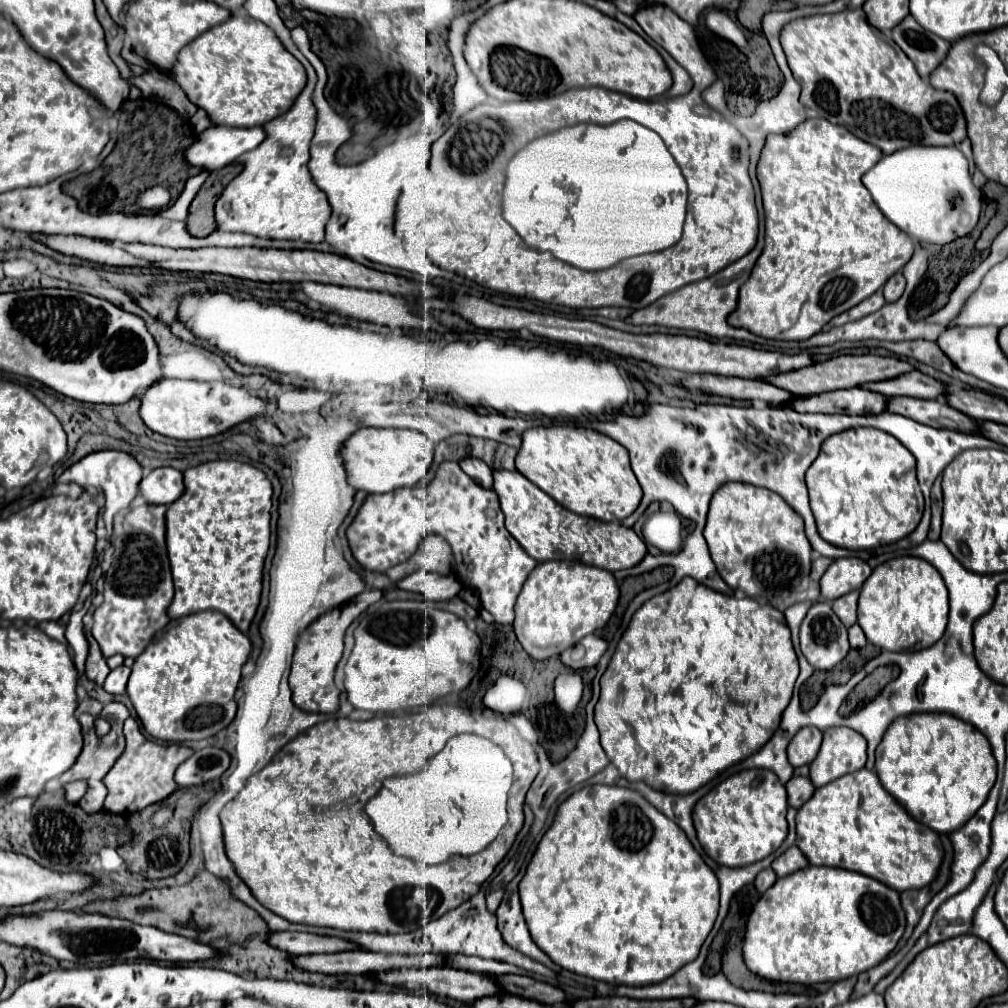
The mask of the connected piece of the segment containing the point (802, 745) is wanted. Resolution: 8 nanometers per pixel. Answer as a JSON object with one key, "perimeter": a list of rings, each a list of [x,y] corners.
{"perimeter":[[[801,728],[793,740],[789,742],[787,746],[787,756],[789,756],[789,764],[791,766],[803,766],[803,764],[809,764],[817,752],[819,752],[819,746],[821,746],[821,730],[817,728]]]}

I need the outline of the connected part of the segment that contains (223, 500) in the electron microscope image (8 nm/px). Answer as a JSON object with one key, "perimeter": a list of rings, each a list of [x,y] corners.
{"perimeter":[[[215,460],[215,462],[207,462],[201,464],[197,468],[189,468],[183,472],[183,480],[185,480],[185,492],[181,494],[181,498],[177,498],[173,504],[169,504],[167,508],[167,548],[169,548],[169,562],[171,562],[171,572],[173,572],[173,584],[175,584],[175,598],[167,608],[169,618],[181,618],[187,614],[195,614],[201,610],[217,610],[221,614],[225,614],[241,632],[249,630],[249,624],[257,612],[259,606],[259,598],[261,598],[261,576],[263,576],[263,564],[265,564],[265,556],[269,550],[269,520],[271,520],[271,496],[273,496],[273,488],[271,482],[267,480],[267,476],[257,470],[255,466],[237,462],[237,460]]]}

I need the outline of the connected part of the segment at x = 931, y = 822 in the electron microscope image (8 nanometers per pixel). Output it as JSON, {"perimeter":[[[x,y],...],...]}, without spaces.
{"perimeter":[[[923,712],[923,714],[913,714],[913,716],[901,716],[889,726],[889,730],[885,732],[885,738],[881,740],[881,746],[877,746],[875,772],[883,788],[901,806],[905,806],[905,810],[917,822],[929,826],[937,834],[949,834],[961,828],[987,800],[987,794],[995,784],[997,762],[991,756],[991,746],[987,738],[975,726],[951,714]]]}

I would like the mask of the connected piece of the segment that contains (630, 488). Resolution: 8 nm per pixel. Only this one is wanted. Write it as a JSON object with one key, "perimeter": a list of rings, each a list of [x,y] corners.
{"perimeter":[[[537,426],[523,432],[517,470],[575,514],[613,522],[627,518],[641,502],[641,486],[629,466],[629,452],[613,438],[577,426]]]}

